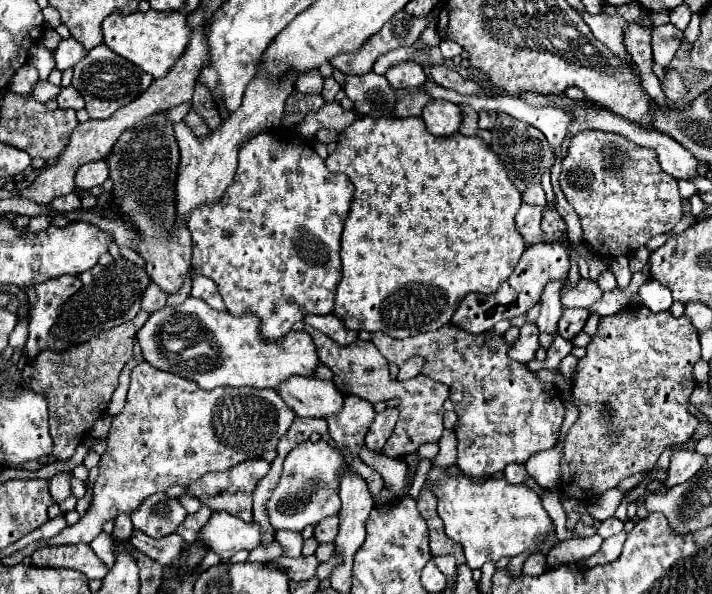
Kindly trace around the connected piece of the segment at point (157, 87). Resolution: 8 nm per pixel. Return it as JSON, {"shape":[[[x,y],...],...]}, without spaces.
{"shape":[[[201,24],[201,28],[195,28],[191,32],[189,48],[185,48],[185,56],[181,56],[181,60],[177,60],[177,64],[173,64],[173,68],[161,80],[153,80],[153,84],[137,100],[133,100],[131,104],[117,110],[111,118],[107,118],[107,120],[87,120],[87,122],[79,124],[73,130],[73,134],[69,138],[69,144],[63,150],[63,154],[59,156],[57,164],[43,168],[39,172],[39,176],[35,178],[35,182],[29,188],[21,190],[21,196],[29,198],[29,200],[33,200],[37,204],[49,204],[53,198],[73,192],[75,190],[73,178],[75,178],[77,168],[81,164],[87,164],[87,162],[93,162],[93,160],[103,160],[111,152],[117,138],[127,128],[131,128],[133,124],[141,122],[143,118],[147,118],[147,116],[151,116],[155,112],[171,110],[171,108],[175,108],[175,106],[179,106],[183,102],[191,102],[193,88],[195,88],[195,82],[199,80],[199,74],[201,74],[201,68],[205,66],[205,60],[209,60],[209,48],[205,48],[205,24]]]}

